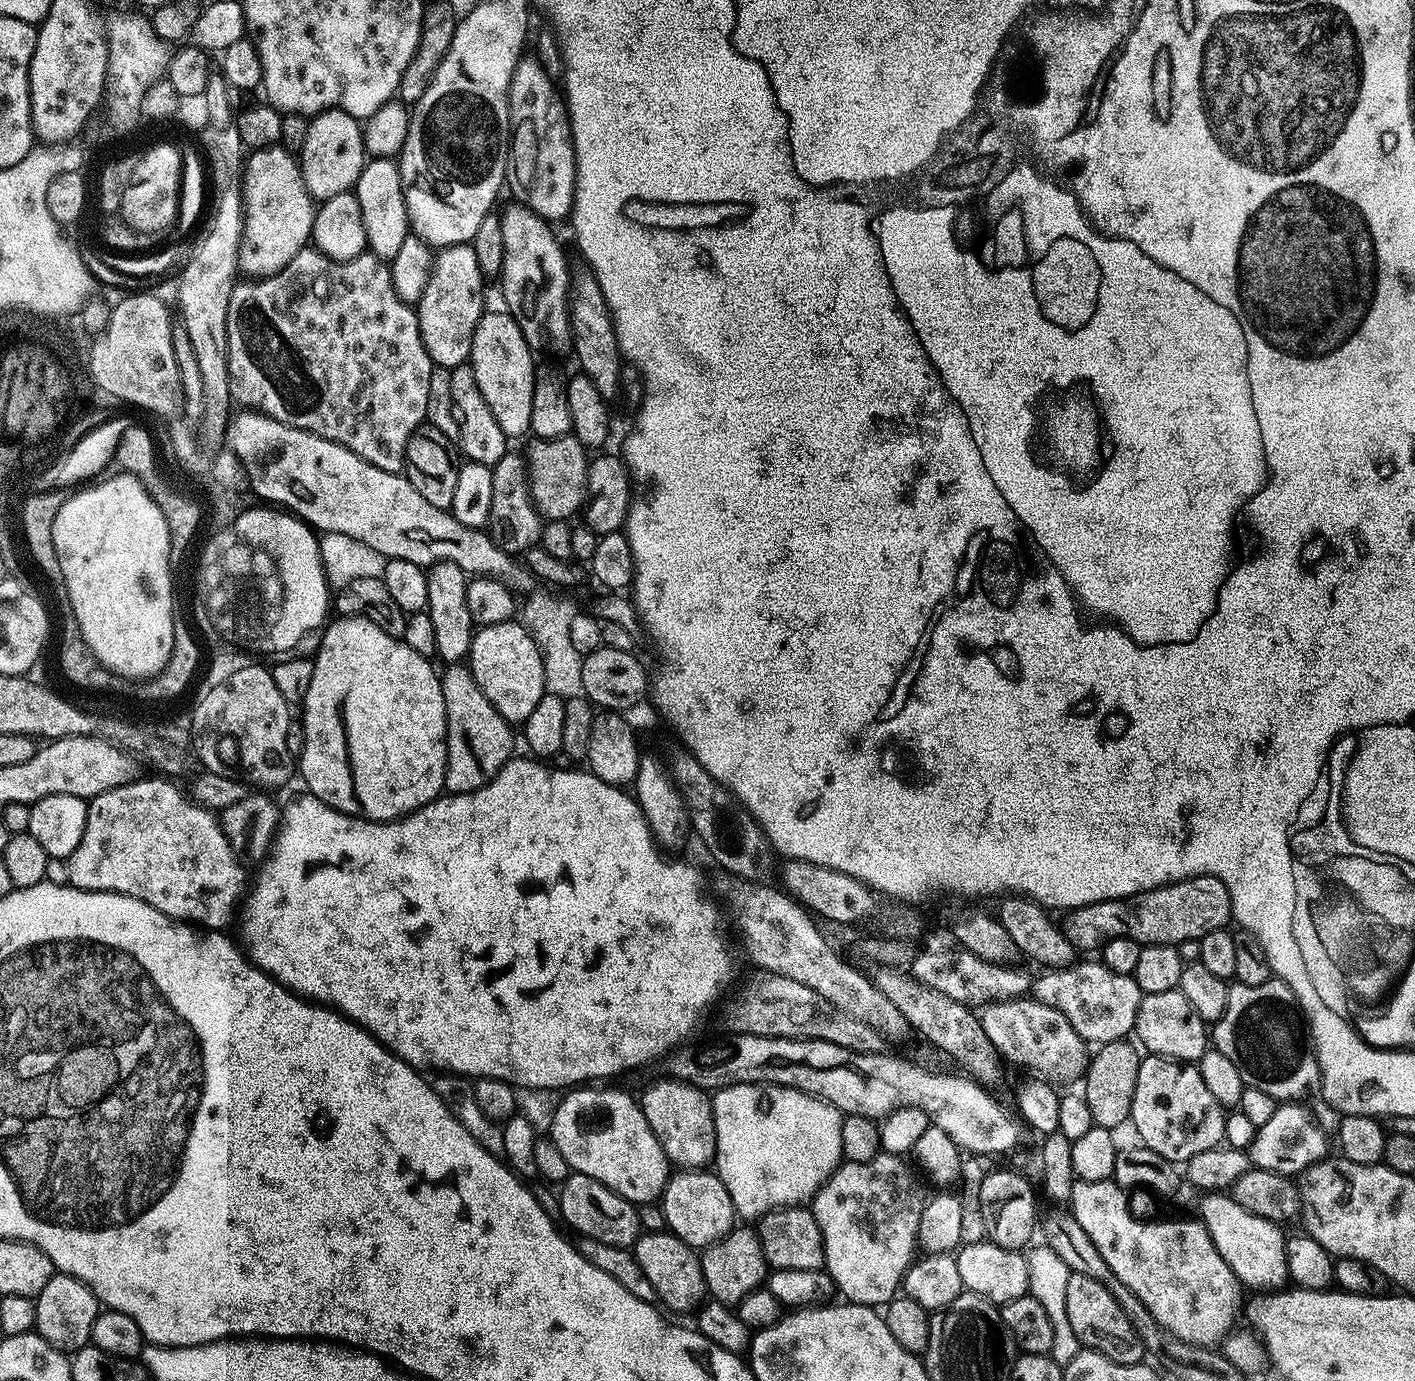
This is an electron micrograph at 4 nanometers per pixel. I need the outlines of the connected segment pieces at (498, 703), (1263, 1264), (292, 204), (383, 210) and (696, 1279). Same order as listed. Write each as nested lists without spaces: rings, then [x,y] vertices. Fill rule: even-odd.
[[[509,622],[480,628],[473,635],[467,659],[470,661],[474,682],[478,682],[482,694],[490,698],[494,710],[498,710],[504,720],[513,726],[520,726],[530,718],[530,714],[534,714],[534,706],[538,706],[546,694],[544,667],[540,647],[523,623]]]
[[[1209,1192],[1199,1198],[1198,1219],[1210,1234],[1218,1254],[1222,1254],[1226,1266],[1230,1266],[1241,1285],[1281,1287],[1287,1281],[1288,1272],[1284,1254],[1286,1236],[1285,1233],[1282,1234],[1283,1229],[1268,1219],[1250,1214],[1250,1210],[1242,1210],[1242,1206],[1238,1206],[1238,1202],[1234,1202],[1231,1195]]]
[[[283,146],[257,148],[247,157],[243,165],[244,184],[242,183],[244,203],[244,233],[241,234],[239,271],[249,272],[249,277],[263,278],[273,276],[282,270],[296,255],[305,248],[312,238],[312,223],[316,217],[317,205],[308,193],[306,182],[302,178],[300,161]]]
[[[389,157],[369,159],[364,165],[354,191],[359,206],[362,207],[362,218],[363,224],[366,226],[369,251],[383,260],[392,259],[405,238],[410,234],[399,165]]]
[[[667,1230],[645,1231],[636,1239],[634,1255],[638,1266],[642,1266],[642,1274],[650,1278],[650,1286],[654,1286],[659,1303],[661,1305],[664,1303],[666,1307],[673,1308],[676,1312],[691,1313],[706,1296],[700,1258],[697,1249],[682,1242],[678,1237],[675,1240],[668,1240],[670,1235],[671,1232]]]

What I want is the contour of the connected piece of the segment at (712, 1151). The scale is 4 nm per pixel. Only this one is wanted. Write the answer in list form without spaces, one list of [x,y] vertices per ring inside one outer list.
[[[667,1079],[656,1080],[644,1093],[639,1093],[640,1109],[673,1165],[684,1170],[703,1169],[713,1163],[716,1155],[714,1109],[709,1093],[684,1080]]]

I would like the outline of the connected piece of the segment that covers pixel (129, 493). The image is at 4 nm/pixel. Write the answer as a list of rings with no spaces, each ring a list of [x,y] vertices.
[[[121,471],[119,475],[112,476],[109,480],[101,479],[99,482],[96,482],[101,482],[101,484],[93,483],[91,486],[81,487],[67,497],[65,503],[57,510],[57,516],[53,522],[54,550],[56,551],[57,560],[62,570],[62,578],[64,579],[63,591],[68,591],[66,604],[72,608],[74,618],[80,627],[81,637],[88,644],[89,650],[92,651],[97,661],[109,671],[116,673],[120,678],[125,678],[125,676],[152,678],[157,673],[163,672],[174,646],[174,618],[172,617],[174,589],[170,562],[171,536],[168,533],[167,520],[164,517],[163,509],[156,505],[154,498],[144,488],[143,482],[139,477],[128,471]]]

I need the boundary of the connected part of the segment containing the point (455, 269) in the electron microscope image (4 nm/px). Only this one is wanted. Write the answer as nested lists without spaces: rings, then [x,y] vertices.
[[[471,243],[452,244],[435,253],[432,276],[416,308],[416,317],[422,342],[437,369],[451,370],[471,357],[474,330],[486,311],[484,284],[486,278],[480,273]]]

